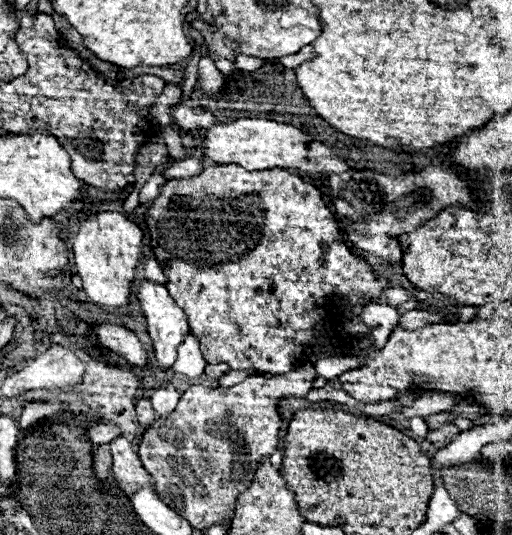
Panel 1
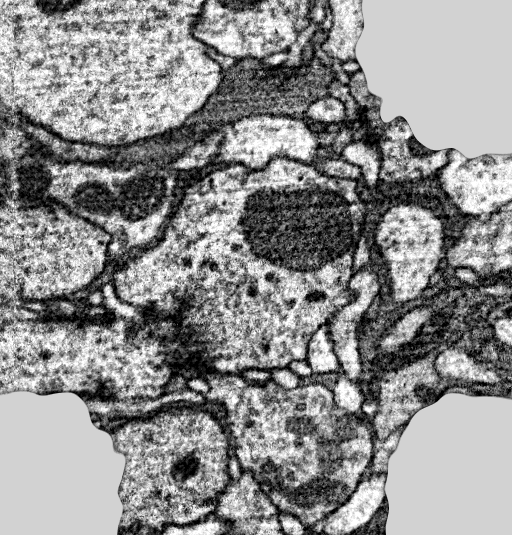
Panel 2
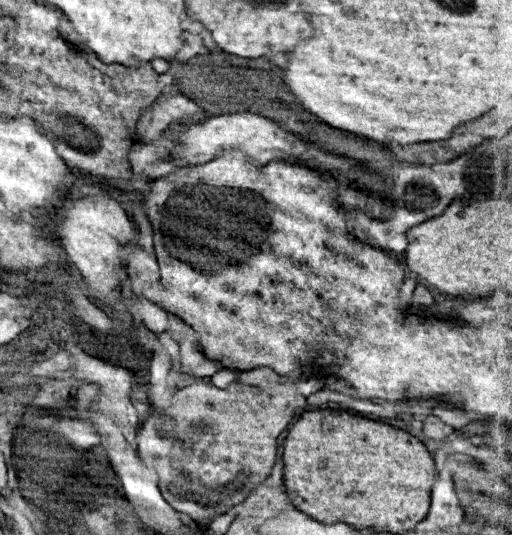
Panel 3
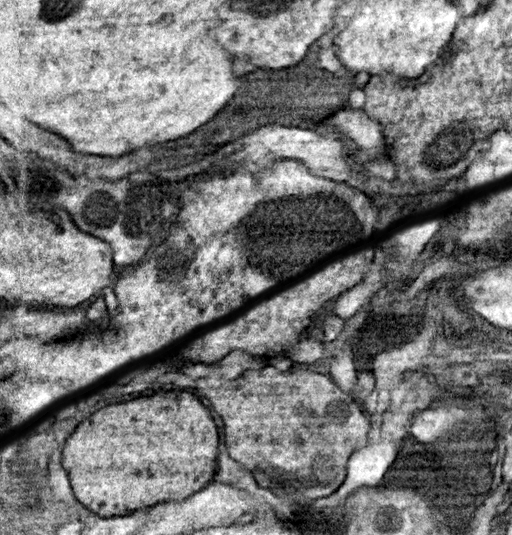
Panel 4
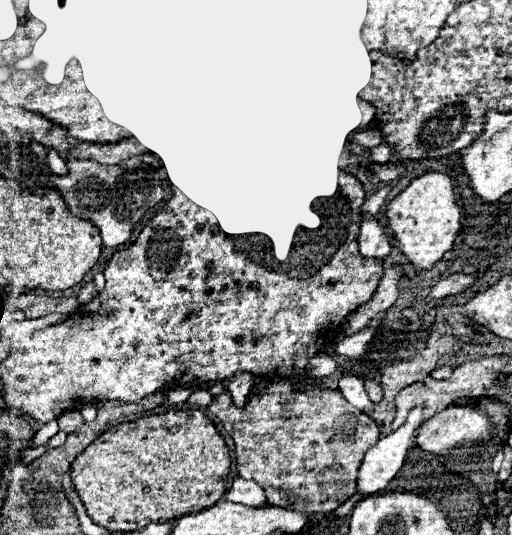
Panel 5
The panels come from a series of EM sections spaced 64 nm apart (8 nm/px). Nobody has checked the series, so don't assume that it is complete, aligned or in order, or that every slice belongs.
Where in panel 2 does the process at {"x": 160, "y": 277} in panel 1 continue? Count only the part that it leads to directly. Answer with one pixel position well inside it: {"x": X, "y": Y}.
{"x": 362, "y": 255}

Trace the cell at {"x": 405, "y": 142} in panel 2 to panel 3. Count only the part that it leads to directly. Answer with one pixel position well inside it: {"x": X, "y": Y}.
{"x": 90, "y": 116}

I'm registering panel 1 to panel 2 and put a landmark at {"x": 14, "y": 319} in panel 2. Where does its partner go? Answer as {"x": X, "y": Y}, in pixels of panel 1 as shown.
{"x": 497, "y": 319}

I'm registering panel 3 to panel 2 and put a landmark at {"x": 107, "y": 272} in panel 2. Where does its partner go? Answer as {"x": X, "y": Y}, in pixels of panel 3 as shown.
{"x": 404, "y": 272}

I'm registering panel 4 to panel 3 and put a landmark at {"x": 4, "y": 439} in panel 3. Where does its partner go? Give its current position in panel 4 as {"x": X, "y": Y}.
{"x": 503, "y": 433}

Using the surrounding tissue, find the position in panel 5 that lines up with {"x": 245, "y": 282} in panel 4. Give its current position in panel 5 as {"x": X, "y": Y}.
{"x": 237, "y": 268}

